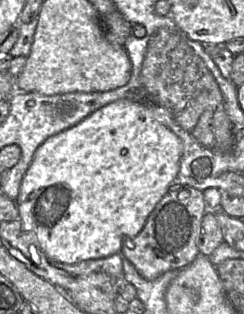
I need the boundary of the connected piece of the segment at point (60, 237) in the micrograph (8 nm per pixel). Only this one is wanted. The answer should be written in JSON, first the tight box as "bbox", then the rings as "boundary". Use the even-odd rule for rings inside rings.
{"bbox":[17,99,182,264],"boundary":[[[120,99],[73,127],[47,138],[35,151],[20,186],[17,206],[25,230],[32,232],[49,260],[73,264],[120,253],[126,238],[134,238],[177,177],[182,142],[152,114],[143,101]]]}

